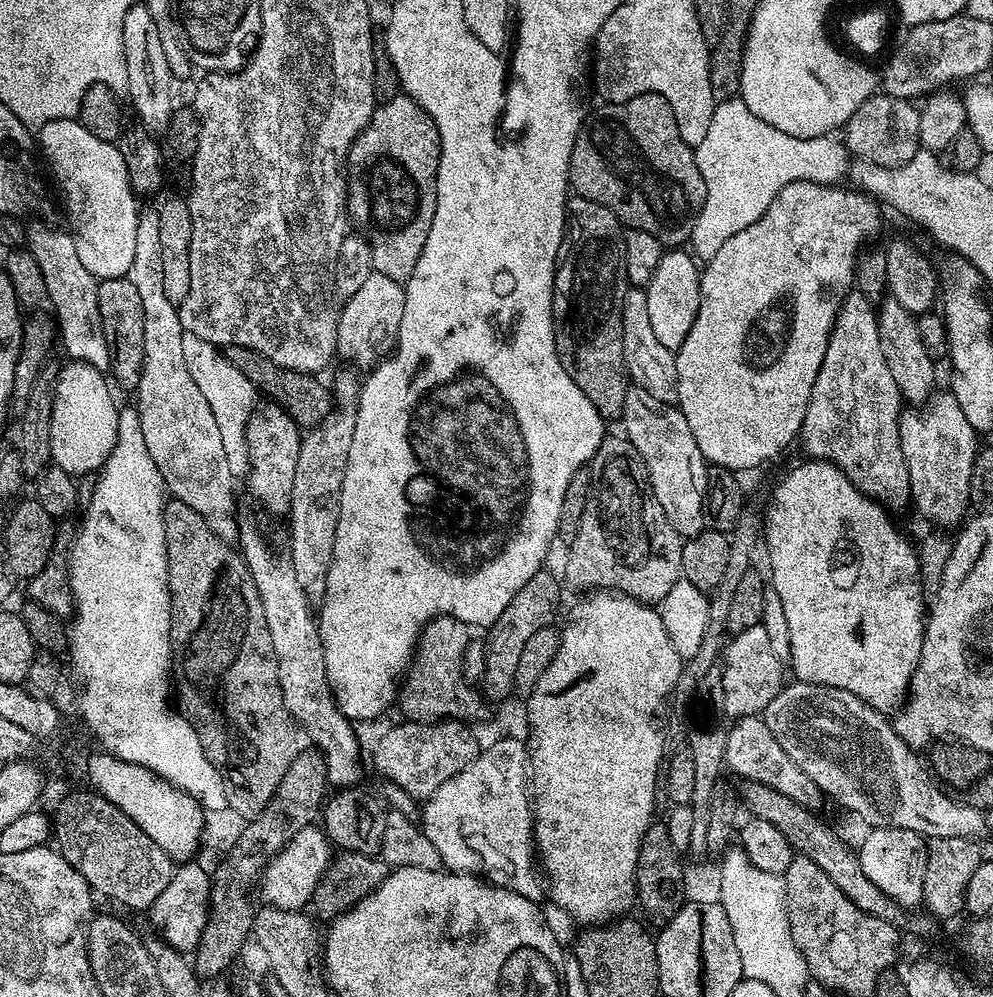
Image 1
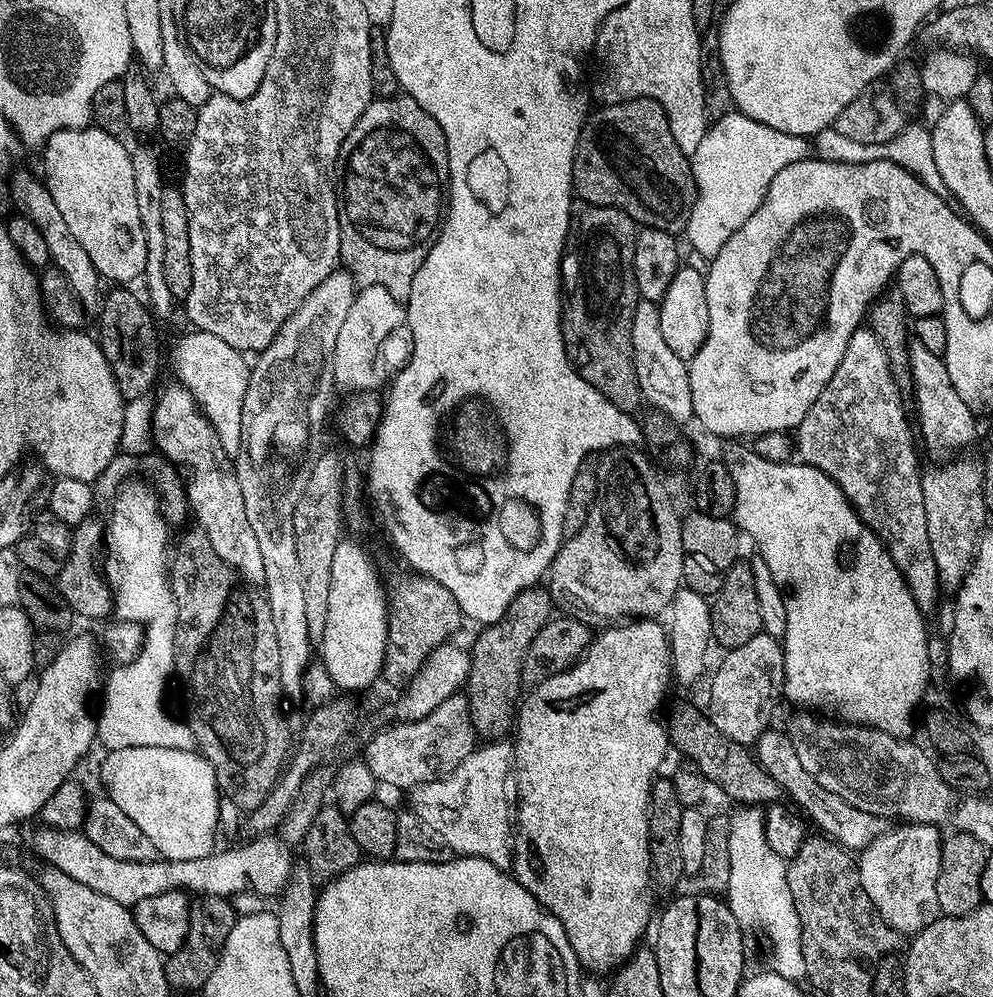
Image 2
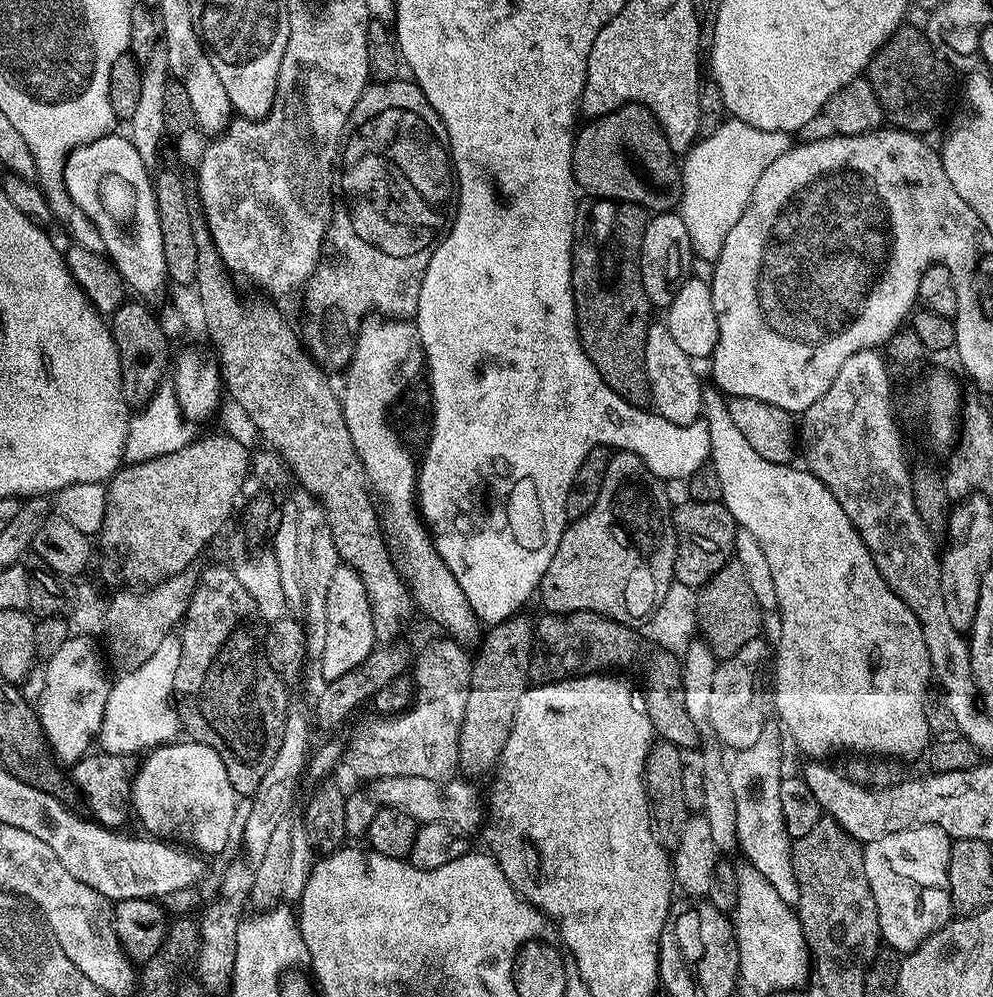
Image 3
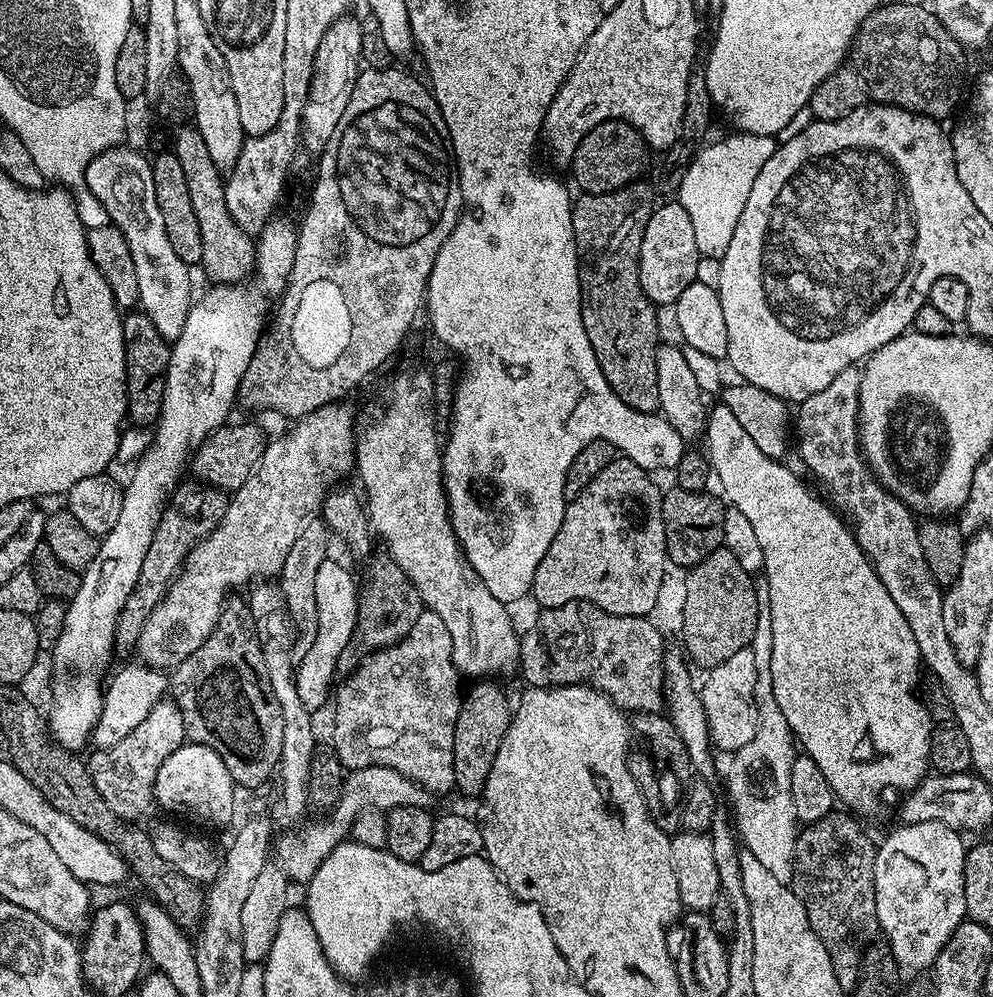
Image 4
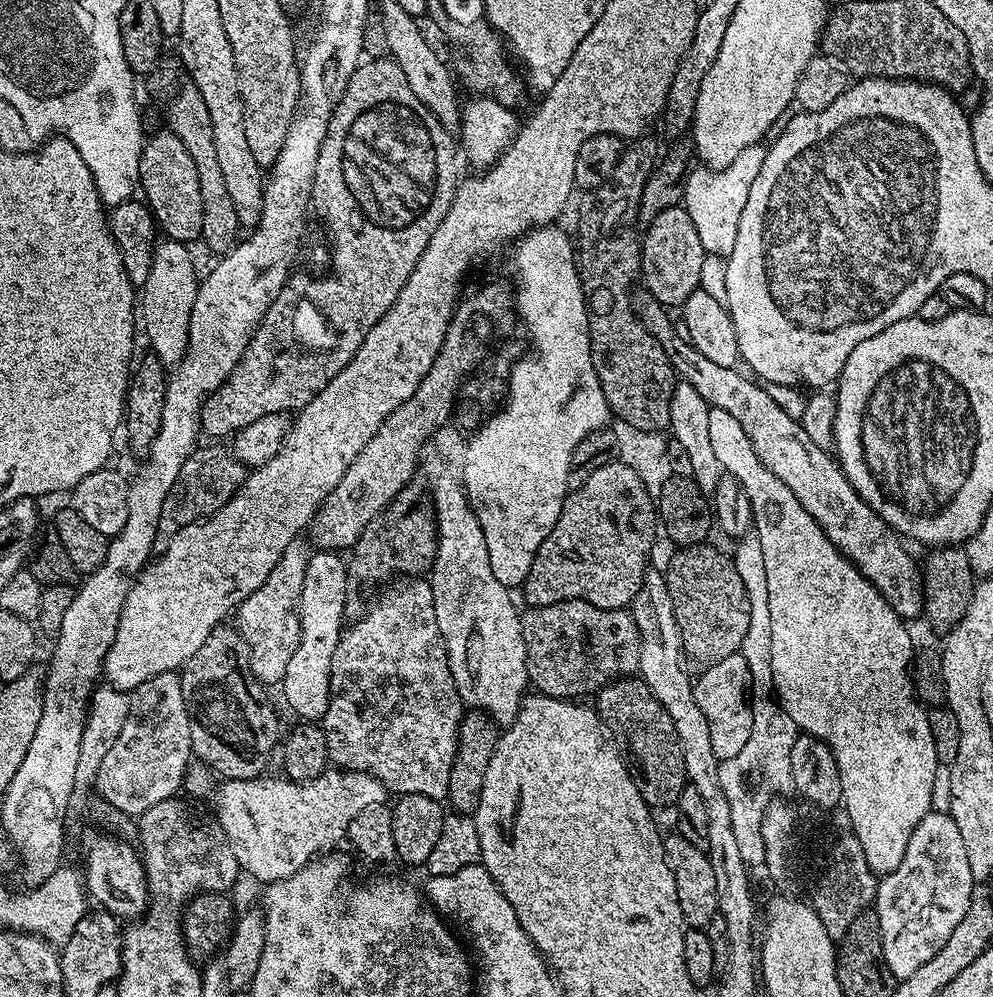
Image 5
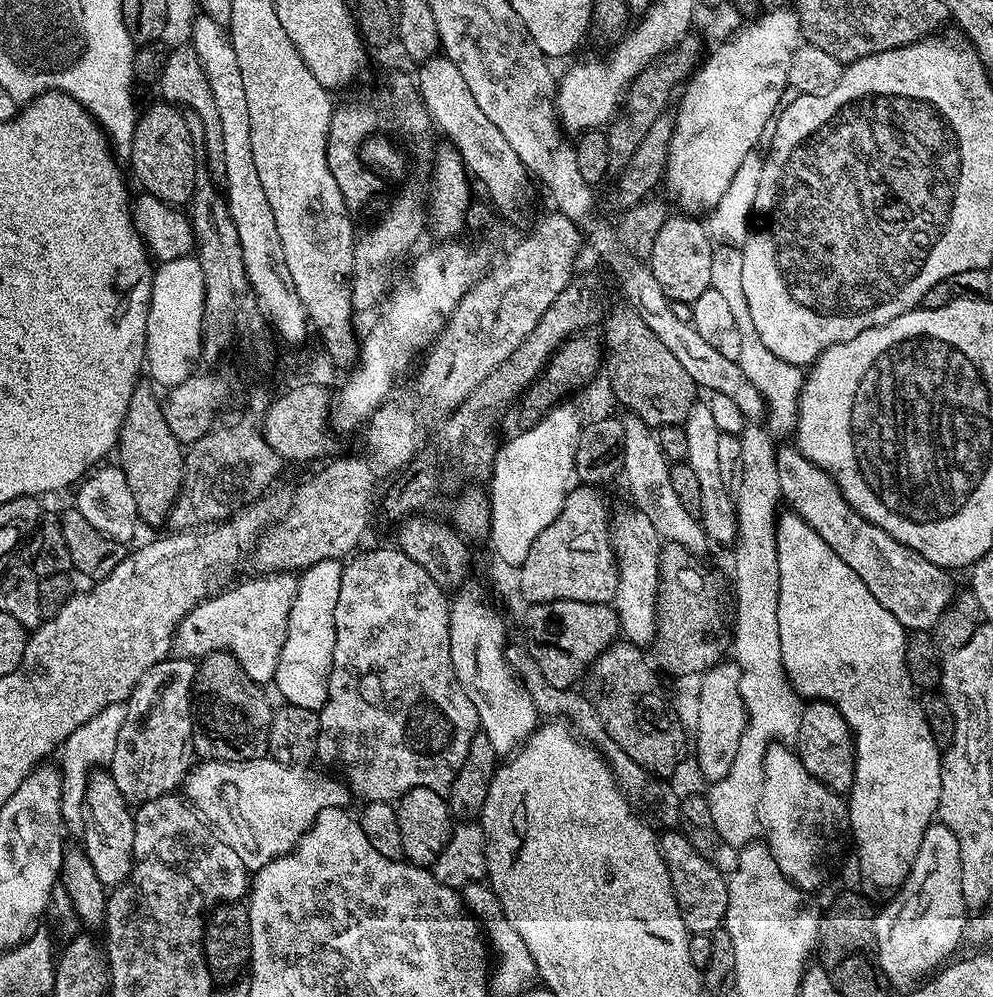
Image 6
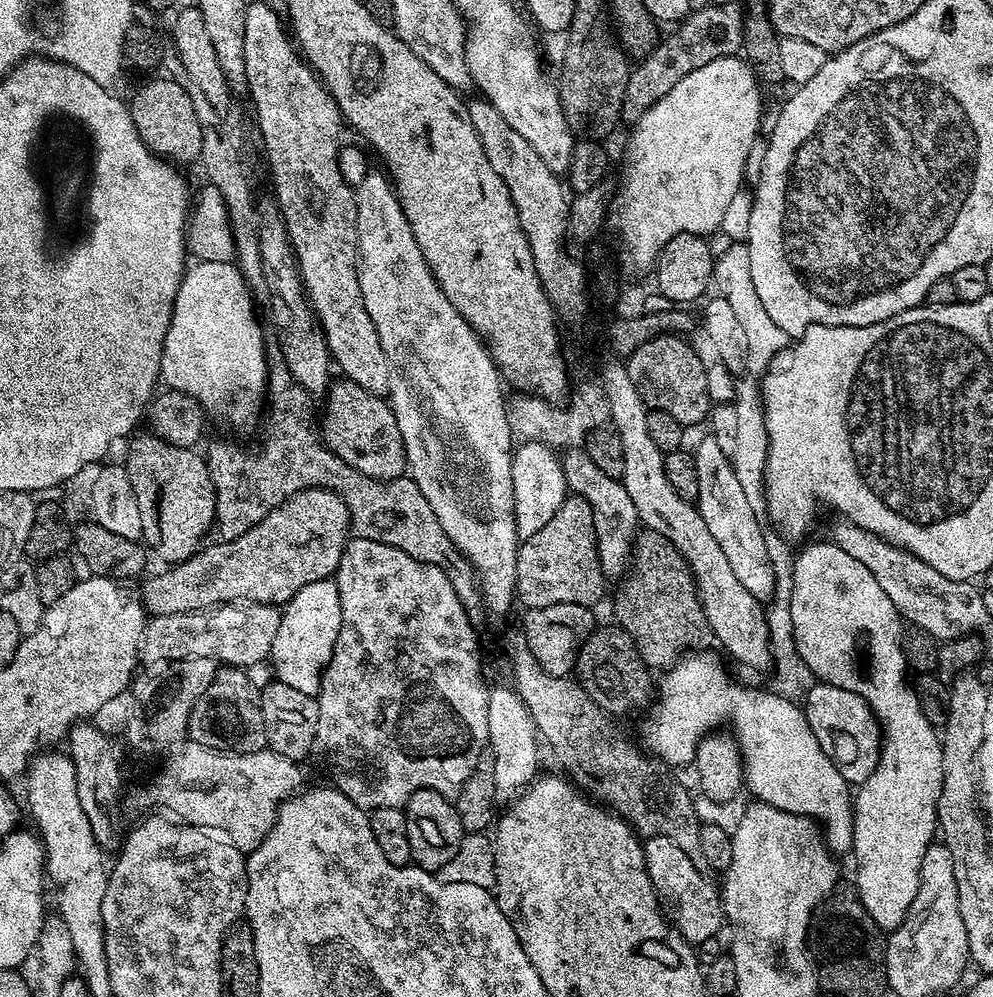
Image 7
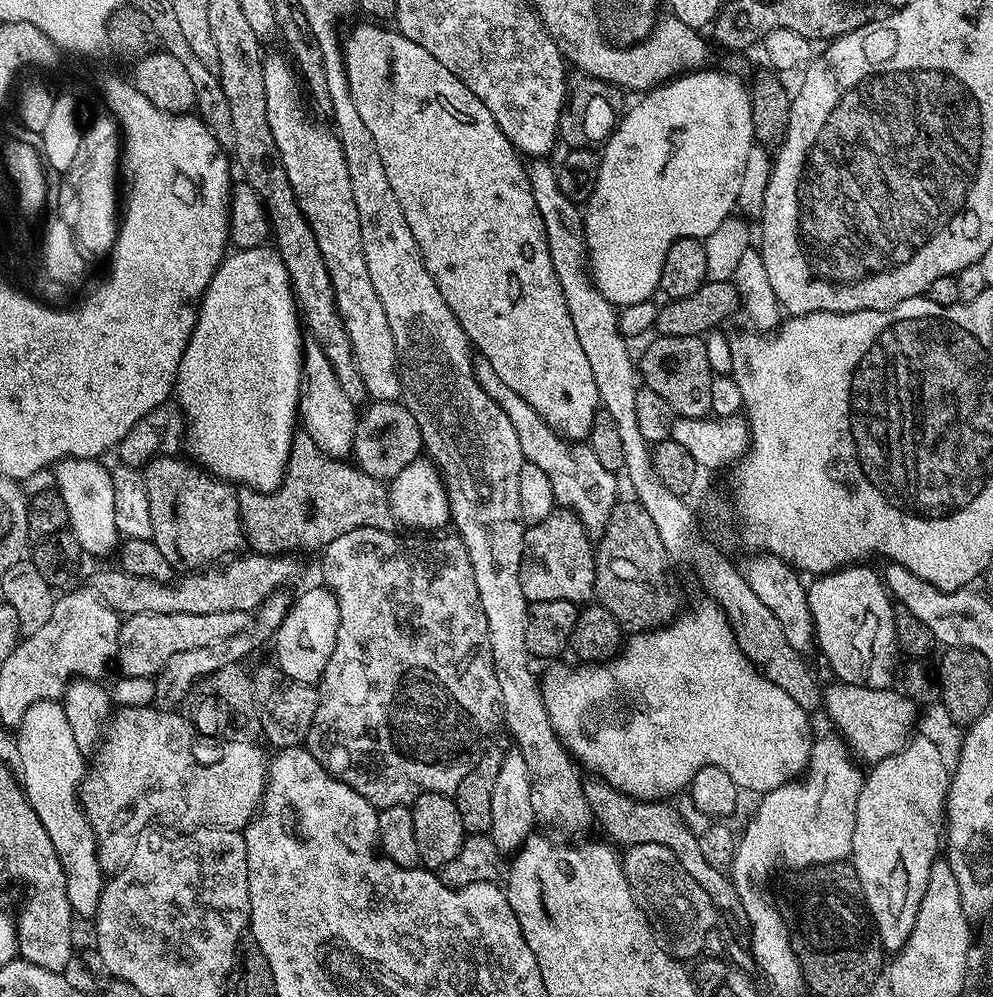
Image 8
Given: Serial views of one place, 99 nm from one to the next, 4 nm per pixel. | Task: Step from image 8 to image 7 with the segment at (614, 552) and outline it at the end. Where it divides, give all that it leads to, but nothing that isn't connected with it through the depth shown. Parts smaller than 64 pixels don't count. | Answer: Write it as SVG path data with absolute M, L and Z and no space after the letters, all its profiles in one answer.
M641 531L634 541L630 567L616 592L615 623L628 632L649 669L667 670L709 635L692 571L661 532Z

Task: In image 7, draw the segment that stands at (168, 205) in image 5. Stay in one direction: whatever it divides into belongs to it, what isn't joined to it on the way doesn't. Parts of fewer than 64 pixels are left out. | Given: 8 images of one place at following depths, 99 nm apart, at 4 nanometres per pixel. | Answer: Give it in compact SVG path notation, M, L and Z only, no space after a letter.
M176 78L164 80L148 80L130 99L132 121L142 138L142 142L153 153L173 161L199 161L202 150L202 126L195 114L195 99L193 93Z

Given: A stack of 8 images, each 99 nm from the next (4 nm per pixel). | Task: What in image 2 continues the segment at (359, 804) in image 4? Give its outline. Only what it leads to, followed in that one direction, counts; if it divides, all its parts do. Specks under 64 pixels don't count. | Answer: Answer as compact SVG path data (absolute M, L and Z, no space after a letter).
M507 739L481 743L456 767L434 782L411 789L410 811L456 856L477 856L505 870L512 866L514 808L508 804L514 748Z

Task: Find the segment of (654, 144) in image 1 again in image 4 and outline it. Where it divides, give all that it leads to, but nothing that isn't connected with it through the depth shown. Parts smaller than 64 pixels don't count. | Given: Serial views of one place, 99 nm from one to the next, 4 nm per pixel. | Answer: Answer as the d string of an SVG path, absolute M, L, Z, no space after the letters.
M607 120L594 126L594 130L590 130L590 134L582 138L582 142L578 142L578 150L574 150L572 155L570 171L577 186L581 188L581 193L597 196L639 181L643 177L640 175L644 172L648 155L650 149L641 139L637 128L623 120Z

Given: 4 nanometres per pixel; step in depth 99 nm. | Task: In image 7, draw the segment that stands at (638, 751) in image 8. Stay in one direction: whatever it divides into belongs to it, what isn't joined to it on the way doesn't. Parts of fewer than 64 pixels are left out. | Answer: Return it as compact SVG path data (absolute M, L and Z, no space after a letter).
M692 650L687 654L681 655L680 659L667 669L663 673L664 676L658 680L658 698L660 694L660 701L656 705L653 703L651 707L647 709L648 717L640 724L640 740L643 751L651 754L653 757L659 758L669 766L675 766L675 764L688 764L691 765L696 758L696 747L700 745L701 740L705 736L709 735L719 724L733 724L736 727L734 731L734 739L737 744L740 745L740 759L744 762L744 783L747 791L752 791L757 801L762 804L769 804L774 806L778 810L783 812L789 812L795 816L806 816L817 822L825 822L828 820L828 828L826 824L826 843L833 853L846 852L846 854L852 852L852 839L854 838L854 822L852 821L854 815L854 796L850 791L850 785L842 778L842 774L838 774L838 770L834 766L834 762L830 762L830 758L826 758L826 754L822 754L822 746L818 746L818 742L814 738L814 734L810 730L810 726L806 722L801 705L793 702L789 697L780 695L775 690L769 690L769 692L755 692L752 688L747 688L744 684L735 684L734 681L728 680L728 672L724 669L724 664L715 656L712 652L700 652L704 650Z

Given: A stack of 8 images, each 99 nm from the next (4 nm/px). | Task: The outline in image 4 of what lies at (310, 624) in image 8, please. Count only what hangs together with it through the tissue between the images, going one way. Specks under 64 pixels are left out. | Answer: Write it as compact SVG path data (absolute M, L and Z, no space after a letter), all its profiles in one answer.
M329 558L322 562L322 566L318 566L315 597L318 598L318 634L314 638L314 646L310 646L310 650L299 657L296 668L298 698L302 698L302 706L310 710L317 710L316 708L322 707L327 700L329 703L330 689L333 687L332 675L337 675L340 656L351 642L356 629L358 580L335 558Z

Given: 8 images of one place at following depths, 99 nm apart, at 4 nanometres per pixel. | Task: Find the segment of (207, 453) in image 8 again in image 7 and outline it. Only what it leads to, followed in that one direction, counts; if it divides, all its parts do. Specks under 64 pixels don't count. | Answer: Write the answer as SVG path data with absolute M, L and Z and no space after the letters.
M202 260L193 265L185 271L176 300L172 303L172 321L160 359L160 379L165 389L173 388L197 400L209 417L221 416L236 428L248 428L259 412L261 415L268 386L266 339L252 309L249 281L232 262L223 264L217 260Z

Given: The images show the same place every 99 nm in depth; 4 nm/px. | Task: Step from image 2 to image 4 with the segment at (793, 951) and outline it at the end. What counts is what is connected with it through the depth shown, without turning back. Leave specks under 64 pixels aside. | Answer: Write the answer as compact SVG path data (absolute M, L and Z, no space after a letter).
M756 580L758 594L758 630L751 642L756 667L754 698L758 706L758 730L728 764L728 796L732 799L734 828L743 847L762 862L774 877L784 884L792 878L792 855L796 849L798 821L790 798L790 770L794 759L794 737L772 689L770 654L774 650L774 634L770 630L770 590L767 580Z

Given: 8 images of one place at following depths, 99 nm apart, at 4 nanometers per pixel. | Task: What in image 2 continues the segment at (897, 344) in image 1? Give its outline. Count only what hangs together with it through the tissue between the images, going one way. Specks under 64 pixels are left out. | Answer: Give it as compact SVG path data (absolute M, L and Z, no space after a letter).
M912 342L908 346L908 365L912 375L910 392L911 395L916 395L916 420L920 423L919 439L921 436L925 446L932 448L933 454L937 456L935 458L937 461L947 462L959 453L956 452L959 448L964 448L967 444L975 442L977 417L966 406L966 402L962 402L962 398L958 398L958 390L954 390L954 382L950 382L950 374L946 374L943 356L930 354L930 350L926 350L926 346Z

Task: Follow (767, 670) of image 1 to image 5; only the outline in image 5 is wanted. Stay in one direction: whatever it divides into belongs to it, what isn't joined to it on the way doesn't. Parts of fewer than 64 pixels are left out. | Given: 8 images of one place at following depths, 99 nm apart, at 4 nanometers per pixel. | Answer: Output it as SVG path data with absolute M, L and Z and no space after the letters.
M739 651L695 677L692 693L698 706L702 706L702 714L706 714L710 743L714 745L714 754L719 760L734 758L734 754L739 754L750 739L750 730L754 726L751 687L750 666L746 666L746 658Z

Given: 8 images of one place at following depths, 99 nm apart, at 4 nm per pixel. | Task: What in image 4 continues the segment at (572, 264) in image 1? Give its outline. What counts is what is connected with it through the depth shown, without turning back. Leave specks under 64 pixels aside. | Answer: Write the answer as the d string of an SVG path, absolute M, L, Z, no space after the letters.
M633 182L597 196L581 195L572 205L572 229L578 258L582 326L586 326L586 338L594 346L594 358L598 358L606 382L610 382L614 394L626 406L636 412L655 413L660 407L656 369L658 308L646 298L640 281L642 234L646 234L654 201L651 186L644 183Z

